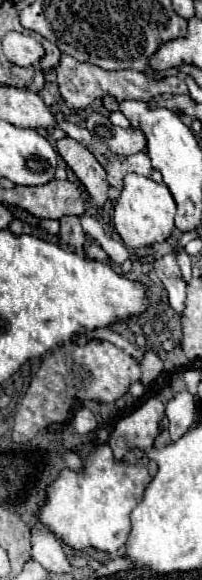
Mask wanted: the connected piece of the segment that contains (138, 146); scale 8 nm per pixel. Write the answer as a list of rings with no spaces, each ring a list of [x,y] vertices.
[[[91,113],[85,121],[85,127],[99,143],[117,155],[133,155],[143,151],[147,145],[145,135],[139,129],[115,127],[103,113]]]

